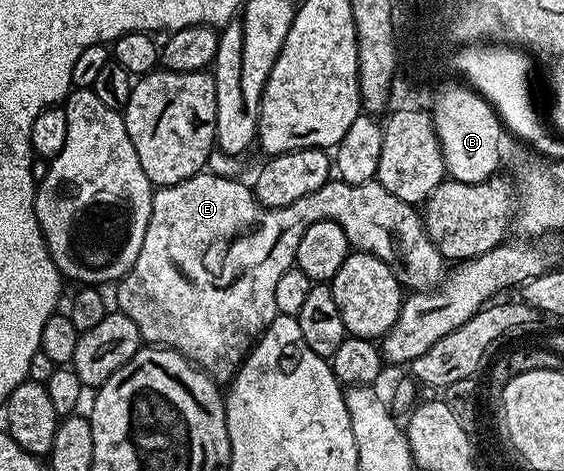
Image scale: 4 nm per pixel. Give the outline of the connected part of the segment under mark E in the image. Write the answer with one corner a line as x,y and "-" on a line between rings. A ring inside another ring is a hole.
201,172
190,176
190,180
182,180
182,184
170,184
159,187
152,195
152,211
150,212
150,222
146,224
146,236
142,239
142,249
138,252
138,260
130,268
130,272
120,279
116,290
116,302
119,313
130,316
134,324
138,324
138,332
145,343
153,346
167,346
169,350
177,350
179,354
190,359
195,366
200,367
205,374
212,377
212,381
217,384
231,383
236,371
244,362
244,357
251,352
256,344
257,338
264,333
264,330
276,318
276,305
274,304
274,291
278,285
278,280
282,272
286,272
291,266
296,265
296,253
298,243
302,241
302,236
310,224
318,224
322,220
336,222
346,232
346,240
353,251
373,254
378,260
382,260
400,281
401,287
409,291
430,290
433,286
439,286
444,281
446,273
446,259
440,255
438,248
430,240
430,236
424,227
424,220
421,211
413,203
406,200
398,200
394,192
386,192
382,184
378,181
367,182
366,184
346,184
339,180
330,180
322,184
310,196
302,196
302,200
294,200
294,204
286,204
282,208
270,208
263,206
257,200
253,187
244,183
240,178
223,178
214,176
207,172

